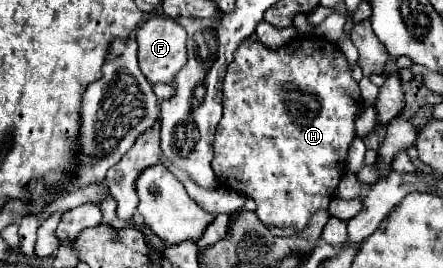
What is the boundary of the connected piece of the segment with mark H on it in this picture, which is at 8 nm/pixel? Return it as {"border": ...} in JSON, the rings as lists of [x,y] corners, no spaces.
{"border":[[[295,37],[293,41],[289,41],[287,45],[279,47],[279,49],[267,49],[263,43],[259,41],[243,41],[243,45],[239,45],[233,63],[227,67],[227,75],[223,81],[223,117],[217,125],[217,133],[215,133],[215,141],[213,141],[213,161],[211,167],[215,171],[215,177],[221,185],[239,191],[243,195],[247,195],[249,199],[253,199],[257,203],[257,217],[265,223],[265,225],[275,225],[275,227],[289,227],[293,225],[295,231],[303,231],[307,227],[307,221],[311,219],[311,213],[315,213],[315,209],[327,209],[331,197],[335,195],[335,189],[341,181],[341,175],[347,171],[347,151],[351,147],[351,141],[355,139],[355,117],[359,113],[363,105],[361,99],[361,91],[359,91],[359,83],[351,77],[351,71],[347,69],[347,59],[343,57],[343,53],[329,45],[327,41],[321,41],[317,37]]]}

